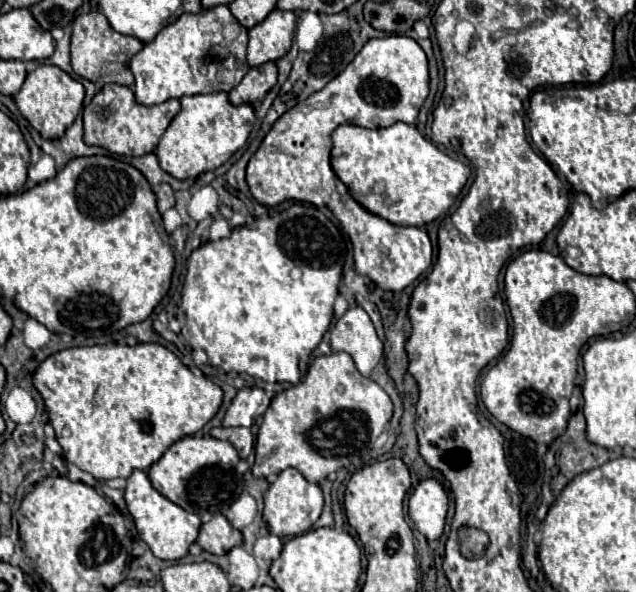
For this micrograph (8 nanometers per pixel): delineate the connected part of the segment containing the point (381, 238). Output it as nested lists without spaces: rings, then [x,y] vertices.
[[[406,35],[370,39],[354,61],[324,89],[288,109],[264,137],[248,161],[246,183],[254,199],[266,207],[284,199],[328,207],[354,245],[358,275],[370,277],[384,291],[402,291],[432,265],[433,247],[426,231],[394,225],[358,205],[331,166],[330,135],[338,125],[350,123],[366,129],[390,127],[398,121],[414,123],[428,95],[428,61],[422,47]]]

